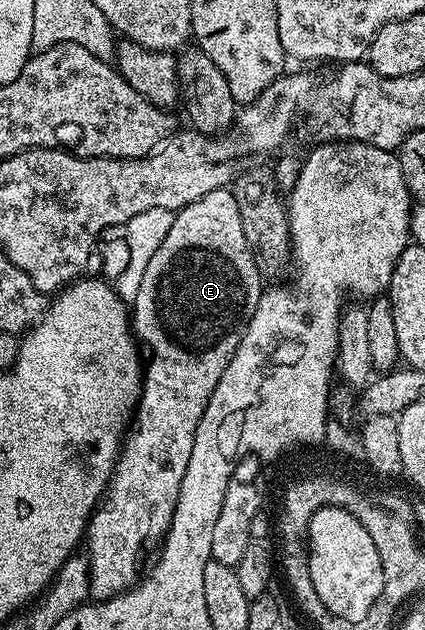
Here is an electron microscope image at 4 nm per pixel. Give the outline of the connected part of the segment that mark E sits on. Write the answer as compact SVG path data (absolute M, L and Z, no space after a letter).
M227 187L214 190L210 194L198 198L198 202L190 202L185 208L179 209L173 215L170 234L166 234L166 239L162 242L162 246L158 246L158 250L154 250L154 258L150 258L150 266L146 266L146 274L142 274L142 286L138 286L138 298L130 308L130 324L134 329L134 335L137 341L146 349L146 352L146 347L148 347L149 356L147 352L146 367L142 372L142 387L138 401L138 411L135 413L135 416L137 415L136 433L132 437L130 437L131 435L127 437L126 443L123 445L118 457L118 463L114 469L115 479L111 481L110 487L103 497L102 506L97 507L96 511L93 512L86 529L86 548L88 544L88 552L86 551L88 559L88 594L93 601L103 602L109 600L112 596L120 595L121 592L128 591L142 575L140 563L143 562L144 555L152 547L153 551L163 541L164 535L167 534L168 527L172 521L172 515L176 509L176 503L180 497L180 483L182 482L182 477L186 475L186 465L190 463L190 452L194 450L194 434L198 430L198 422L202 422L202 414L206 410L210 394L214 394L214 390L218 386L218 382L222 378L222 374L226 370L230 358L234 358L234 354L242 342L242 334L246 330L246 326L258 306L258 298L261 291L262 277L260 271L256 269L252 252L248 248L246 234L242 234L242 214L238 214L238 202L234 198L232 191Z

